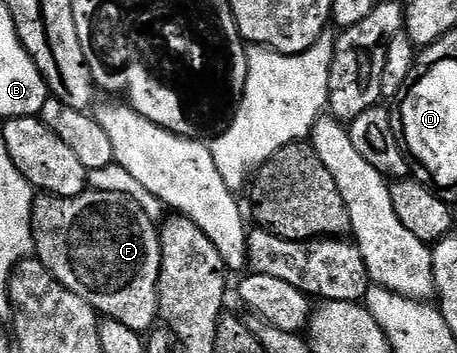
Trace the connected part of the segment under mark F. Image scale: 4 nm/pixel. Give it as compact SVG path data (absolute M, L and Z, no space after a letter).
M104 191L101 192L100 199L102 199L102 247L98 247L98 223L90 216L94 211L94 207L86 200L86 197L61 199L59 195L48 195L45 193L35 194L32 213L30 214L30 228L34 234L33 254L48 269L48 273L52 273L52 277L56 277L56 281L60 281L60 285L64 285L64 289L68 289L72 293L76 293L76 297L88 301L88 305L94 308L99 316L120 321L120 325L128 325L128 329L139 333L149 332L160 319L158 313L158 282L160 281L162 246L158 240L159 228L156 226L155 220L149 219L127 195L122 195L118 191Z

